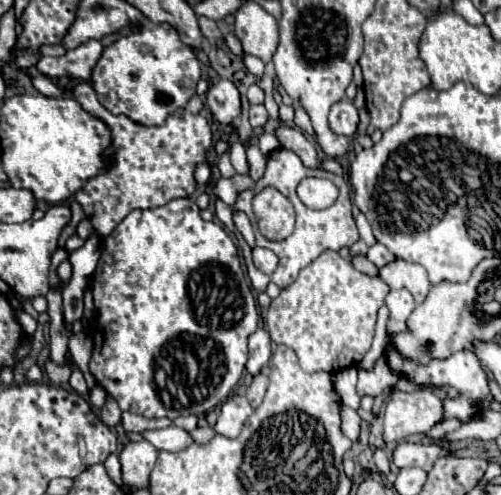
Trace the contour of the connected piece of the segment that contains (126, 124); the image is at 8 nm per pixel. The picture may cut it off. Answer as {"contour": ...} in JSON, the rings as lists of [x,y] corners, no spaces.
{"contour":[[[79,81],[73,95],[87,113],[93,113],[111,131],[111,145],[105,149],[111,167],[89,179],[85,187],[75,193],[75,199],[83,205],[89,221],[101,237],[107,237],[133,209],[153,209],[173,199],[193,195],[197,187],[193,169],[207,159],[207,151],[211,149],[211,127],[205,117],[177,109],[177,113],[171,113],[163,125],[147,127],[125,115],[111,115],[99,103],[93,85],[87,81]]]}

